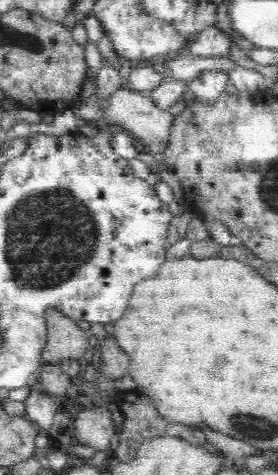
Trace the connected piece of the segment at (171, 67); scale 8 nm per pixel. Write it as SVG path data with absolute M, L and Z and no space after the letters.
M188 54L188 56L172 56L171 59L163 61L162 69L166 77L180 79L190 82L192 79L204 74L204 72L222 72L228 76L236 70L236 62L228 55L223 56L200 56Z

